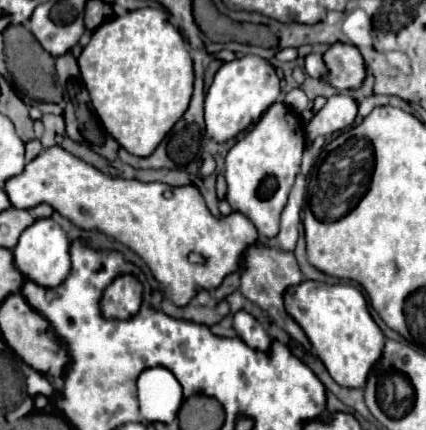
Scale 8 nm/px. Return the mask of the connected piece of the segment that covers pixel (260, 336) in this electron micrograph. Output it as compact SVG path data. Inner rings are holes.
M238 311L234 313L234 329L238 333L238 337L252 349L258 351L268 351L272 339L268 337L268 333L264 331L264 327L246 311Z

